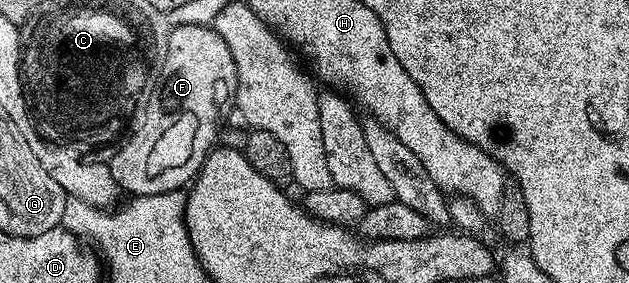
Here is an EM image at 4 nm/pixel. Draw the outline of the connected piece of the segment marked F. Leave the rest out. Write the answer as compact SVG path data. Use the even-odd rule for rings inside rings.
M183 24L180 28L172 27L168 31L167 48L163 51L163 59L157 65L153 83L142 101L141 111L130 125L131 133L129 128L126 133L127 141L125 136L122 143L118 145L120 148L116 150L115 157L110 157L109 160L111 173L120 189L124 193L131 192L127 194L132 197L152 196L186 189L199 175L199 167L207 161L207 155L216 147L217 137L221 132L219 111L223 108L223 84L234 86L238 82L233 54L229 54L229 46L225 46L223 39L215 33L214 27L207 25L206 28L203 24Z

